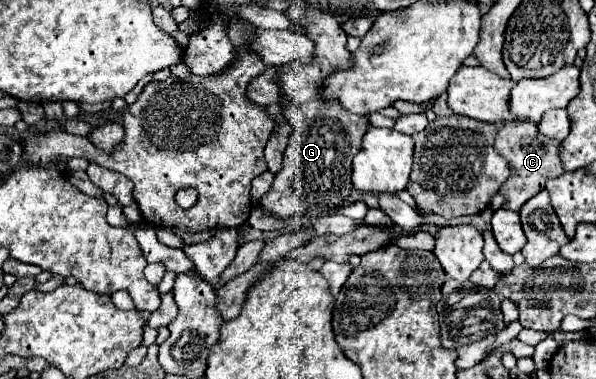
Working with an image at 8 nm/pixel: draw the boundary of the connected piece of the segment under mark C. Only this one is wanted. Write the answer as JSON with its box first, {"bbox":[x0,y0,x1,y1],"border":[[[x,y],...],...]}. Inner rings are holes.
{"bbox":[494,122,564,210],"border":[[[512,122],[502,124],[494,144],[496,144],[498,152],[504,154],[504,158],[510,164],[510,170],[512,170],[510,178],[500,188],[500,194],[504,196],[502,208],[520,210],[528,198],[532,198],[544,190],[546,180],[558,178],[560,174],[564,174],[562,160],[560,160],[560,144],[562,142],[556,138],[542,136],[538,132],[536,124],[512,124]]]}

